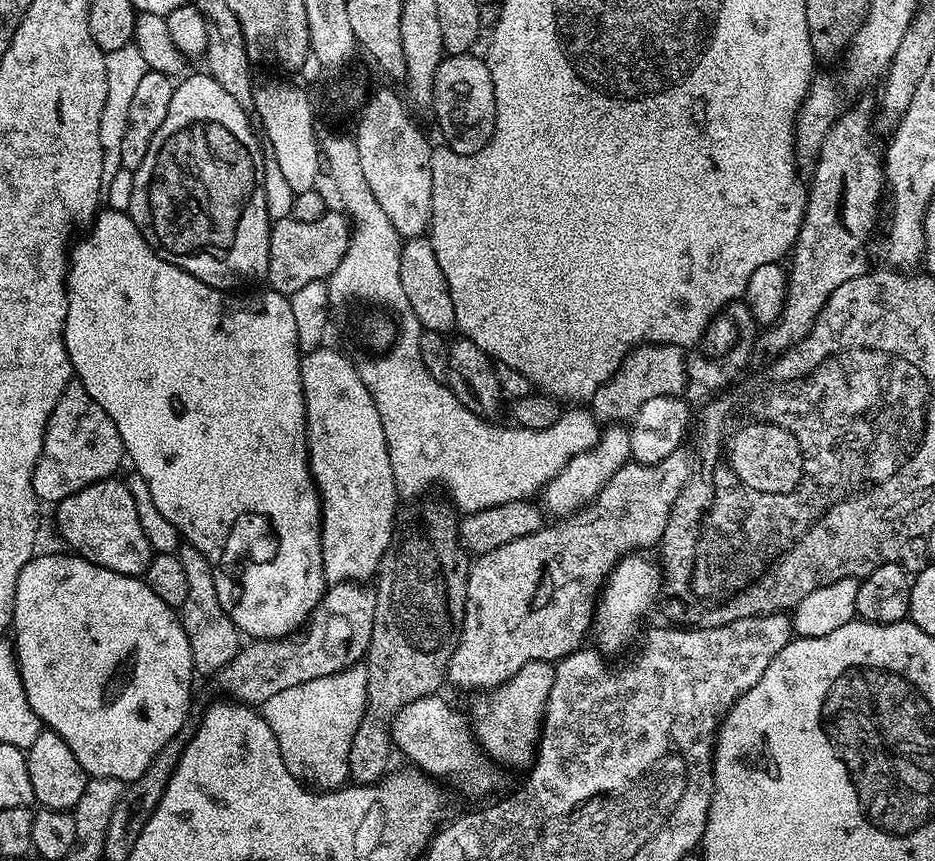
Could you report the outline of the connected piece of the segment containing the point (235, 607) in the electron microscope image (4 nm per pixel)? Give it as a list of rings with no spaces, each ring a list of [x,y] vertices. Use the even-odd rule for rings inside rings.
[[[104,210],[95,217],[90,231],[92,236],[88,236],[80,245],[77,243],[70,252],[70,267],[68,270],[68,321],[64,327],[64,341],[68,347],[68,357],[72,360],[72,371],[78,377],[79,383],[110,414],[114,426],[118,426],[118,434],[122,434],[124,451],[127,459],[132,460],[135,475],[140,476],[146,482],[150,490],[150,498],[154,498],[154,506],[158,506],[158,514],[170,522],[177,532],[187,543],[193,544],[194,547],[203,554],[206,562],[210,562],[212,573],[214,574],[214,590],[218,590],[218,602],[222,610],[236,623],[237,628],[245,637],[255,638],[258,640],[279,640],[281,638],[291,637],[299,633],[305,627],[306,621],[311,617],[312,611],[318,606],[318,602],[324,597],[326,591],[326,581],[324,579],[324,567],[322,566],[322,554],[320,553],[320,517],[322,515],[322,505],[320,503],[320,494],[316,490],[315,483],[312,479],[312,470],[308,466],[308,425],[306,423],[306,409],[304,407],[304,387],[300,384],[300,362],[302,359],[302,349],[300,339],[298,338],[298,326],[294,326],[294,310],[292,301],[289,297],[282,295],[280,292],[264,290],[261,296],[236,296],[240,294],[229,294],[227,291],[211,288],[206,282],[194,278],[186,270],[166,262],[156,251],[148,245],[146,238],[138,230],[138,226],[132,221],[127,211]]]

